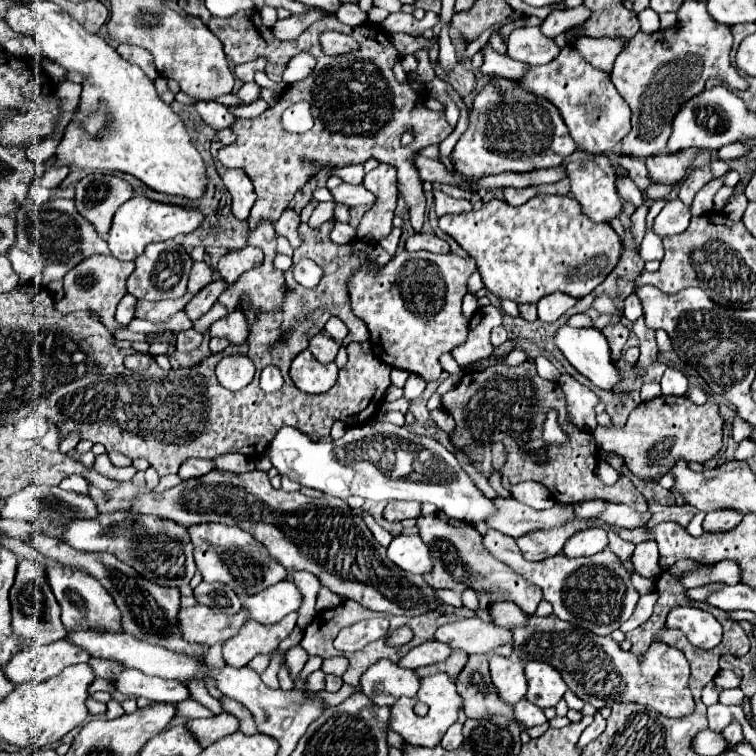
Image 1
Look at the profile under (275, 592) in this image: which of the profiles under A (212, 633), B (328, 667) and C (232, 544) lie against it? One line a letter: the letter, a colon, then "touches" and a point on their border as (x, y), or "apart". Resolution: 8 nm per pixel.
A: touches (247, 610)
B: apart
C: touches (266, 587)

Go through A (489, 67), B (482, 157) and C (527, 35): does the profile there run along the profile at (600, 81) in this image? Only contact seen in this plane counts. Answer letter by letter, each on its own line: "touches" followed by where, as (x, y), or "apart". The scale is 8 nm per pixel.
A: touches (522, 75)
B: touches (554, 106)
C: touches (544, 63)

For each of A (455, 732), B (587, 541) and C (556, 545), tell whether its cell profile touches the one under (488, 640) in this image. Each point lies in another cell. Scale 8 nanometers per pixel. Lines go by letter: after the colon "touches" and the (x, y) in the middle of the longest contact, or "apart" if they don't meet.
A: apart
B: apart
C: apart

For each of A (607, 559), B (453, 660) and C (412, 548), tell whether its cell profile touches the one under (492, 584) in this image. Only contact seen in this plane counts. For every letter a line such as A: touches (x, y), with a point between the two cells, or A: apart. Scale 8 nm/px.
A: touches (511, 568)
B: apart
C: touches (428, 550)

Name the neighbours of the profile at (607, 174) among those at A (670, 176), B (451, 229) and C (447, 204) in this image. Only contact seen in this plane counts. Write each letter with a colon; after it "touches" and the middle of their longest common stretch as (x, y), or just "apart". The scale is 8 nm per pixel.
A: apart
B: touches (593, 219)
C: apart

